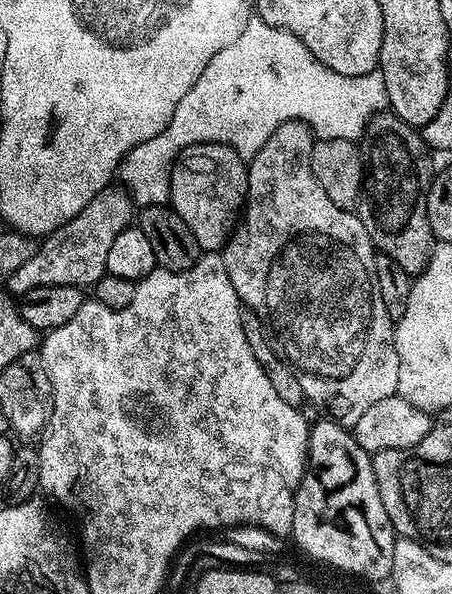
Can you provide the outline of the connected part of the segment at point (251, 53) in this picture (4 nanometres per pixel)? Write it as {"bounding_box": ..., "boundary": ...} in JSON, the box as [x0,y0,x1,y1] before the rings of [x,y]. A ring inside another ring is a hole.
{"bounding_box":[119,17,389,208],"boundary":[[[260,17],[247,21],[247,29],[243,29],[243,37],[235,41],[235,45],[227,45],[223,53],[217,53],[203,69],[199,81],[183,97],[179,109],[171,117],[171,121],[151,141],[131,149],[125,154],[119,168],[119,183],[133,198],[138,208],[164,207],[169,203],[169,186],[173,165],[182,153],[196,148],[198,145],[228,145],[249,161],[258,155],[272,134],[284,123],[305,123],[318,140],[351,139],[360,140],[366,134],[373,121],[373,116],[380,115],[388,108],[389,98],[385,82],[380,70],[352,79],[346,75],[327,69],[316,59],[289,31],[280,25],[272,27],[264,23]]]}

